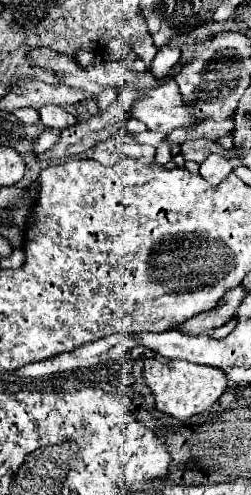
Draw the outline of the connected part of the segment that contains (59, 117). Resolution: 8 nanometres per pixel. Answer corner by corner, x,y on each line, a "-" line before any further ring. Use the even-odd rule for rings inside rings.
42,106
38,110
38,114
40,114
40,122
44,126
56,128
56,130
62,130
62,128
76,124
76,118
72,114
68,114
64,108
58,108
58,106

